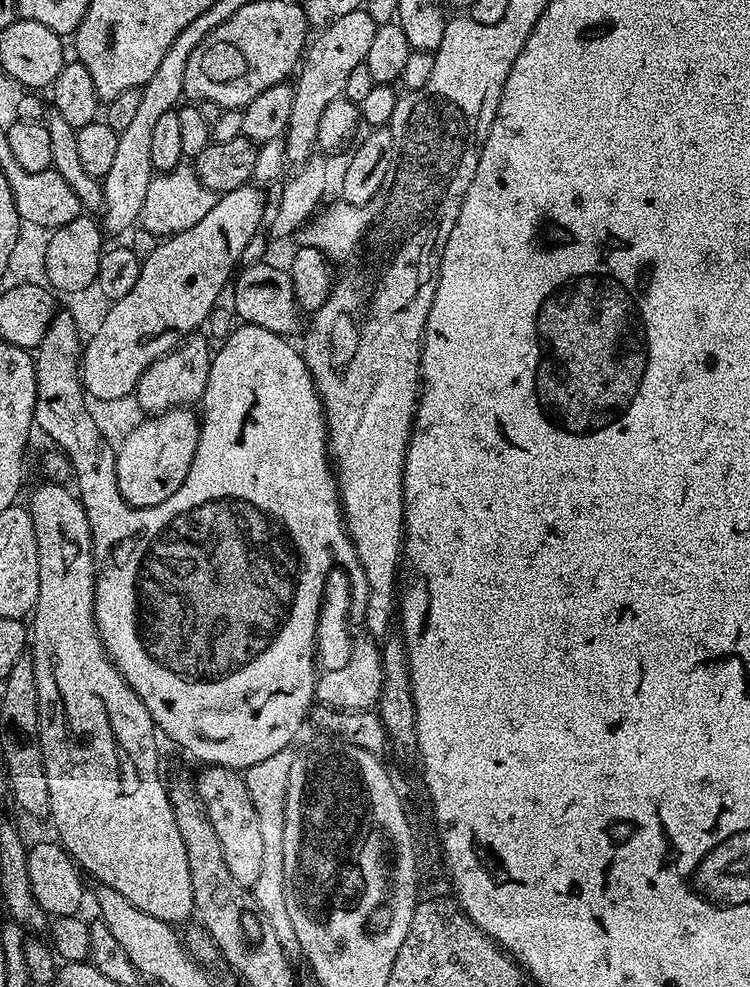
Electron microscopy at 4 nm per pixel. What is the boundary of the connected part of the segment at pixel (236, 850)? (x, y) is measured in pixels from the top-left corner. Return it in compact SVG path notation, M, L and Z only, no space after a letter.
M204 766L199 770L200 776L195 777L196 789L208 807L214 834L218 834L218 842L222 842L226 866L230 866L230 874L238 878L243 888L251 889L262 871L262 834L258 831L258 814L254 814L254 802L250 802L243 775L230 768L215 766Z

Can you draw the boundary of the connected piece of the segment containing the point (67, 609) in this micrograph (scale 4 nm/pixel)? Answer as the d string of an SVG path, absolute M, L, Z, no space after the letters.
M41 482L26 501L28 513L34 522L34 538L38 542L38 598L36 607L30 613L30 655L34 662L34 674L38 682L38 710L40 711L40 741L42 742L42 758L46 770L46 783L50 786L50 821L56 827L59 843L64 845L68 855L89 877L100 880L101 885L118 890L122 898L126 898L138 910L158 918L173 926L180 926L187 916L194 912L192 903L192 887L190 886L190 862L186 862L186 842L182 838L182 830L178 830L178 822L174 818L174 810L170 806L170 798L165 777L160 777L160 760L156 757L156 736L152 715L146 710L142 698L134 694L134 690L124 681L122 674L116 669L104 643L100 641L100 631L96 628L96 559L92 553L92 527L88 515L81 504L79 496L71 487L63 483Z

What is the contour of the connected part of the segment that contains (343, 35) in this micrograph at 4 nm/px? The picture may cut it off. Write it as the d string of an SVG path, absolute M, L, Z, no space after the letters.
M364 8L337 16L331 22L333 24L317 40L315 37L307 45L306 58L301 59L294 76L294 106L290 110L285 137L287 163L292 166L301 166L314 156L322 116L332 103L343 97L346 78L350 78L354 66L363 64L366 54L370 54L370 45L378 27Z

